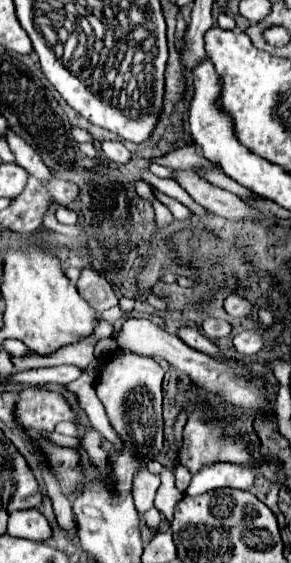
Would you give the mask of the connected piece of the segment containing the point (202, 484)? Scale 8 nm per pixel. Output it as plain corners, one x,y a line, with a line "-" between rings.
212,462
200,468
198,474
192,476
192,482
186,494
202,494
214,488
240,488
250,490
254,486
254,472
250,466
230,464
230,462

